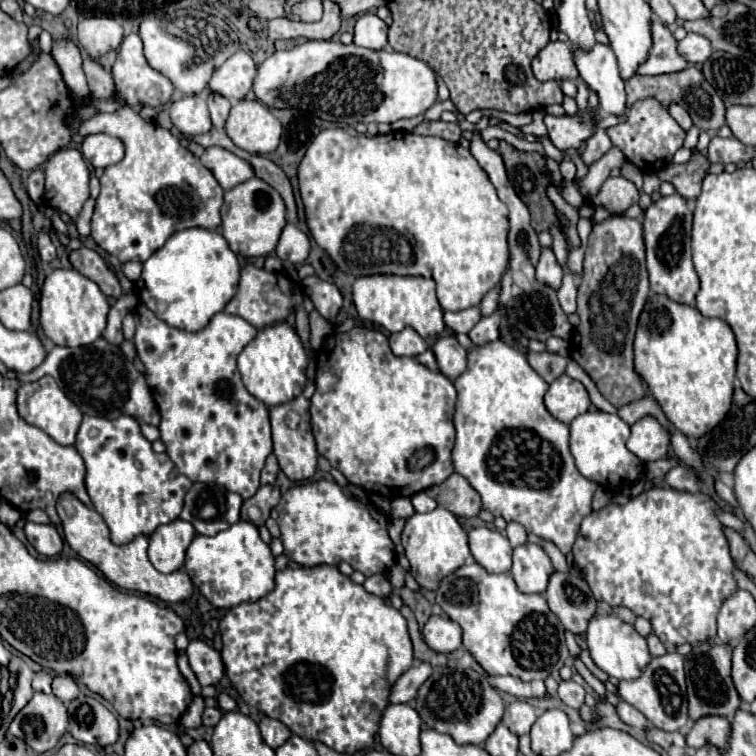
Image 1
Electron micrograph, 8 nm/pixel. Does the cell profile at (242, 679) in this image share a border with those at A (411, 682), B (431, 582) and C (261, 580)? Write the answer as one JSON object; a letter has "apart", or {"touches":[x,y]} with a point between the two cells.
{"A":{"touches":[397,679]},"B":"apart","C":{"touches":[260,597]}}

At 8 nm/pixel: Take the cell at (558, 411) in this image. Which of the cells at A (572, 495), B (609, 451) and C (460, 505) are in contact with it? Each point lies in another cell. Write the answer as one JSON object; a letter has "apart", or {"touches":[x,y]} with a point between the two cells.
{"A":{"touches":[549,411]},"B":{"touches":[579,415]},"C":"apart"}

